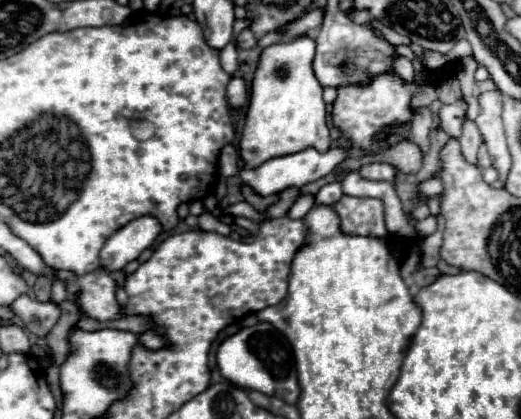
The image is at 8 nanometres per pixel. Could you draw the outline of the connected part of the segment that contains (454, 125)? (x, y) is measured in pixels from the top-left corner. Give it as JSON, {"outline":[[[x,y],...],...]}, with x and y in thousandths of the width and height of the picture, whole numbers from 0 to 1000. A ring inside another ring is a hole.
{"outline":[[[883,236],[875,251],[852,251],[845,265],[845,284],[848,284],[848,308],[860,317],[864,332],[883,332],[887,322],[887,289],[891,274],[898,265],[898,246],[891,236]]]}

